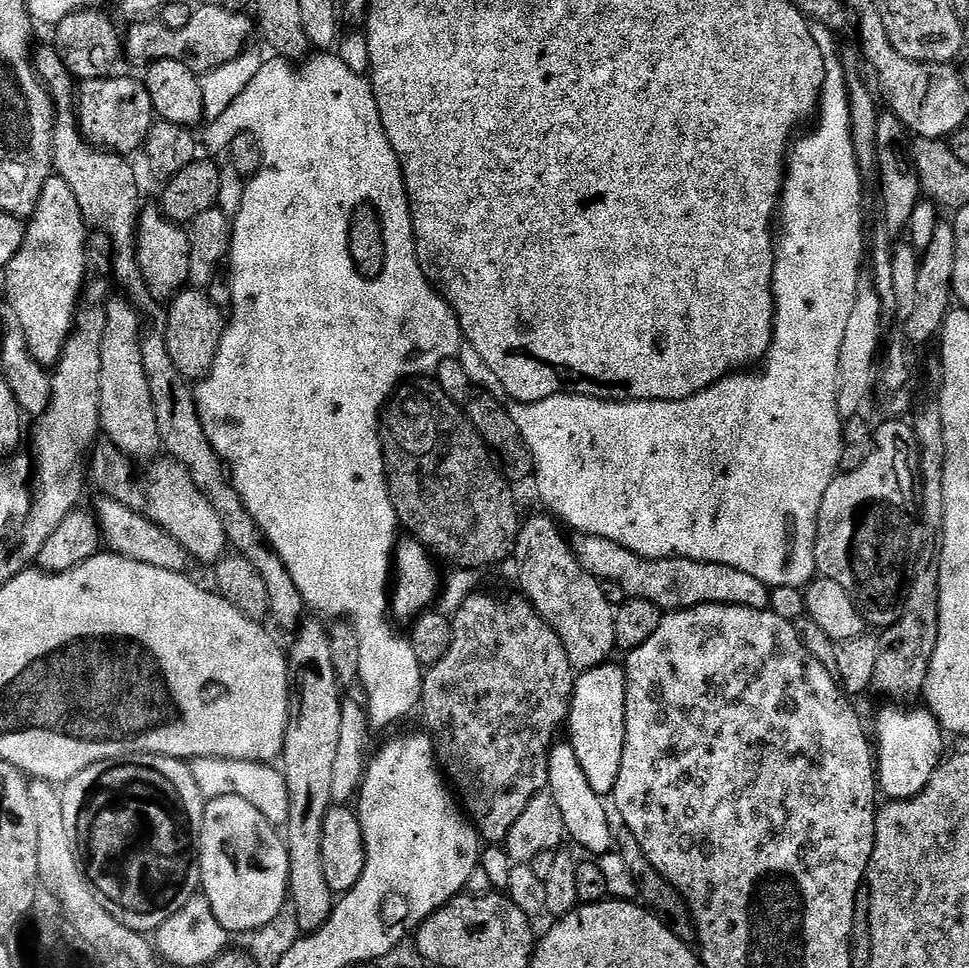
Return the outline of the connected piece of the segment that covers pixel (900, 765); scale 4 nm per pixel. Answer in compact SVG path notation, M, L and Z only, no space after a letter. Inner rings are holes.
M892 706L884 708L876 716L876 736L874 732L874 755L876 758L876 778L881 793L888 800L908 800L918 795L930 782L934 770L944 752L945 733L934 713L927 707Z

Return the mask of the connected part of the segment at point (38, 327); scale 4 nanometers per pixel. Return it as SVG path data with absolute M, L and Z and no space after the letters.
M49 176L38 206L32 211L24 230L22 250L3 269L4 292L12 303L14 319L24 331L30 354L40 364L54 366L59 360L76 309L82 299L90 273L88 232L78 198L61 176Z

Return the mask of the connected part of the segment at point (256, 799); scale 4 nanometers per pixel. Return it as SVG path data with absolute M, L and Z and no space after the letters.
M205 756L191 761L190 767L194 774L194 782L198 782L198 790L202 790L205 801L237 796L250 802L250 806L254 806L254 810L258 810L258 814L262 814L273 826L287 825L290 798L286 790L284 773L279 767L272 764L206 758Z

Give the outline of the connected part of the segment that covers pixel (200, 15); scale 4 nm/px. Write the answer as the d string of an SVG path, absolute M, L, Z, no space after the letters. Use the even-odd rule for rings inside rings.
M223 3L204 4L201 8L197 7L192 13L190 22L187 26L182 26L182 30L170 30L165 24L160 23L156 18L137 19L133 23L132 29L126 32L126 39L123 41L122 48L132 60L144 60L151 62L154 60L177 60L186 66L190 66L197 72L203 74L214 70L218 66L226 66L234 62L249 47L248 39L254 36L254 20L248 12L231 12L226 10Z

